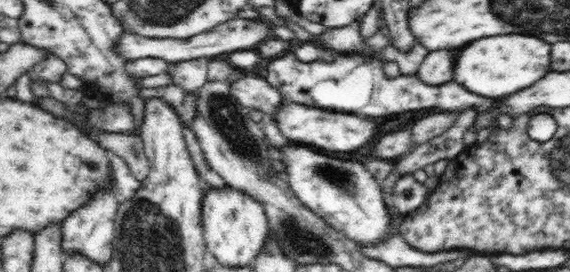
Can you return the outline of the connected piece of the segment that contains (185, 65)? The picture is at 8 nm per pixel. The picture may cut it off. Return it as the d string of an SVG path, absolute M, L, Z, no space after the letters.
M196 58L180 63L171 63L168 70L171 72L173 84L178 84L188 94L202 88L207 80L208 58Z

